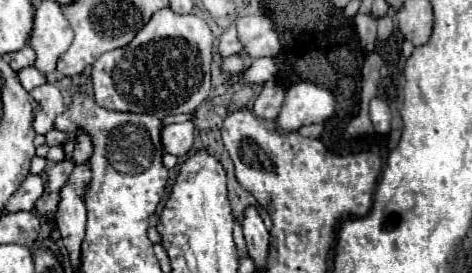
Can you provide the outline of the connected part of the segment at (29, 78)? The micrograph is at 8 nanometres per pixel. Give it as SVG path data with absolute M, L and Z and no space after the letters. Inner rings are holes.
M26 67L26 69L22 69L22 71L18 73L18 79L20 79L20 83L22 83L22 87L24 87L26 91L32 91L32 89L36 89L36 87L40 87L40 85L46 83L46 77L44 77L36 67Z

